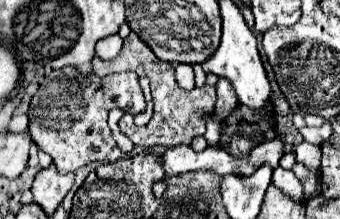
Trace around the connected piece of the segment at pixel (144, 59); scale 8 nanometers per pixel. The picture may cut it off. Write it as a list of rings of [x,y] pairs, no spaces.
[[[130,33],[124,39],[124,47],[120,51],[120,55],[116,59],[110,61],[102,61],[98,57],[94,57],[92,61],[94,65],[94,73],[100,77],[112,75],[112,73],[120,73],[120,71],[134,71],[138,75],[146,75],[150,79],[150,87],[152,87],[152,97],[154,97],[154,115],[150,119],[150,123],[146,127],[136,127],[134,119],[120,119],[118,127],[120,131],[138,147],[146,147],[146,149],[154,149],[154,147],[174,147],[174,145],[190,145],[194,137],[204,135],[204,125],[206,119],[214,113],[214,103],[216,103],[216,89],[210,85],[204,87],[194,87],[192,91],[184,91],[178,87],[178,83],[174,81],[174,65],[160,61],[152,49],[148,49],[148,45],[134,33]]]

